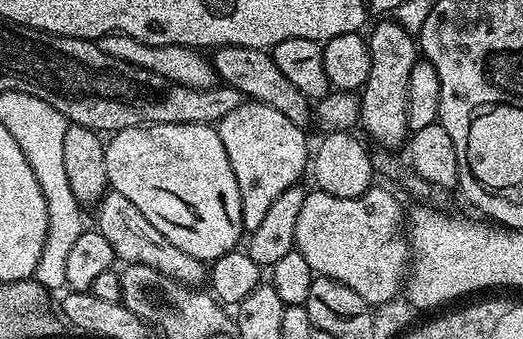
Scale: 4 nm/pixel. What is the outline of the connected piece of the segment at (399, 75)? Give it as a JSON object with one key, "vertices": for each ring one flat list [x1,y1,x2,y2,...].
{"vertices":[[379,20,370,27,367,47,371,53,369,80,363,85,359,97,361,126,367,129,366,137,379,142,380,147,396,148,408,141,407,101,409,100,409,72,413,64,420,61,421,51,416,35,405,32,401,24,394,20]]}

